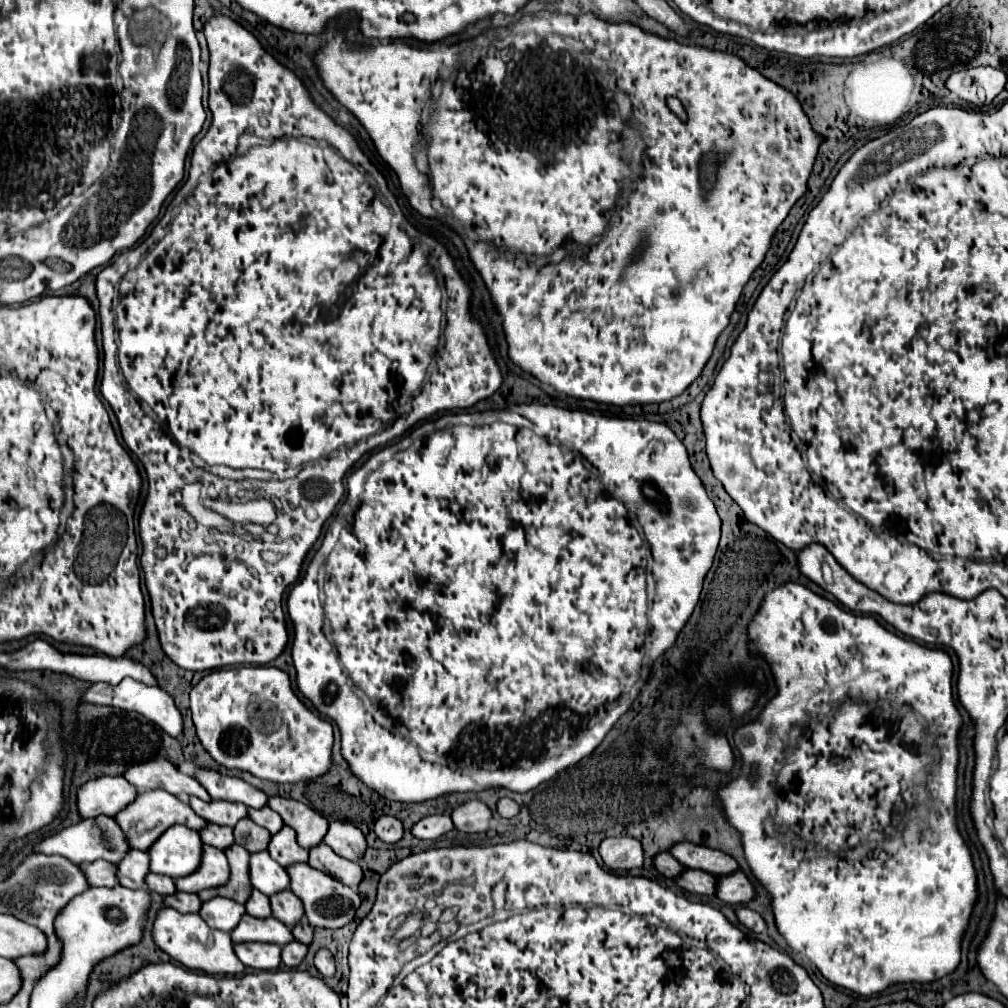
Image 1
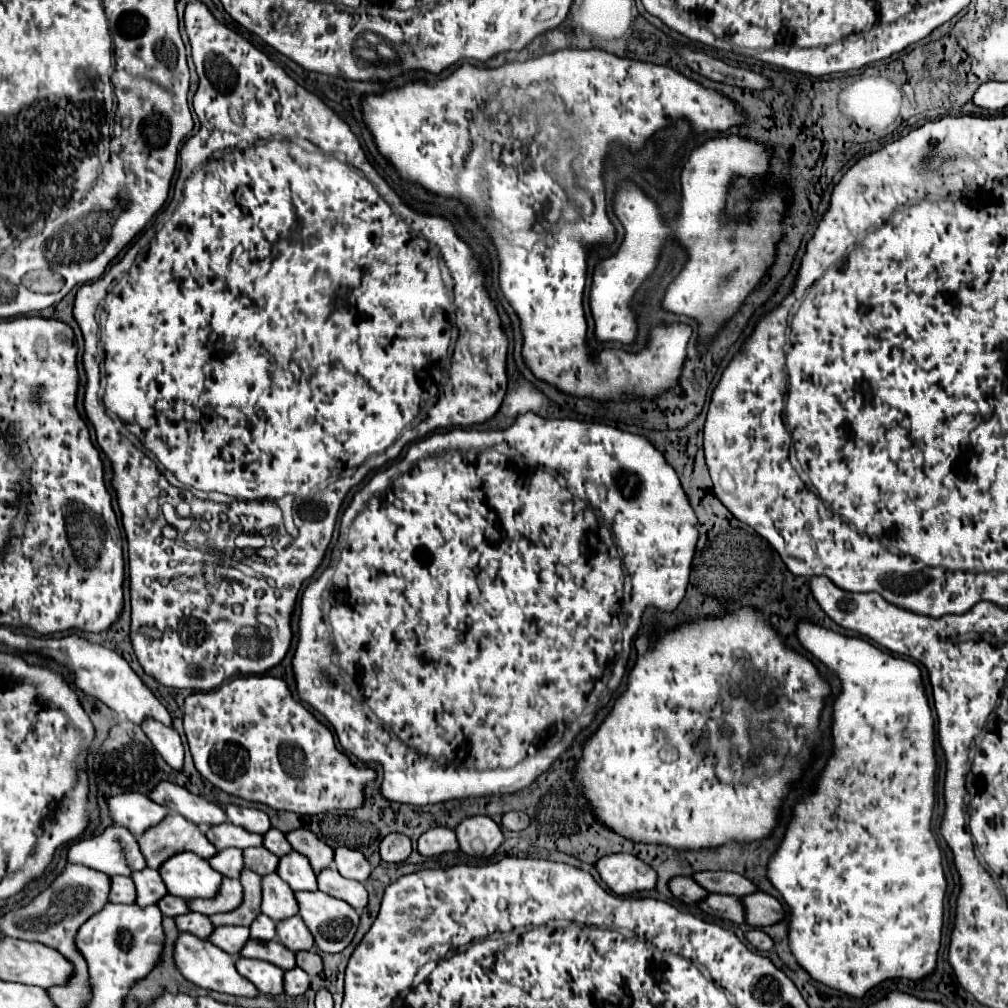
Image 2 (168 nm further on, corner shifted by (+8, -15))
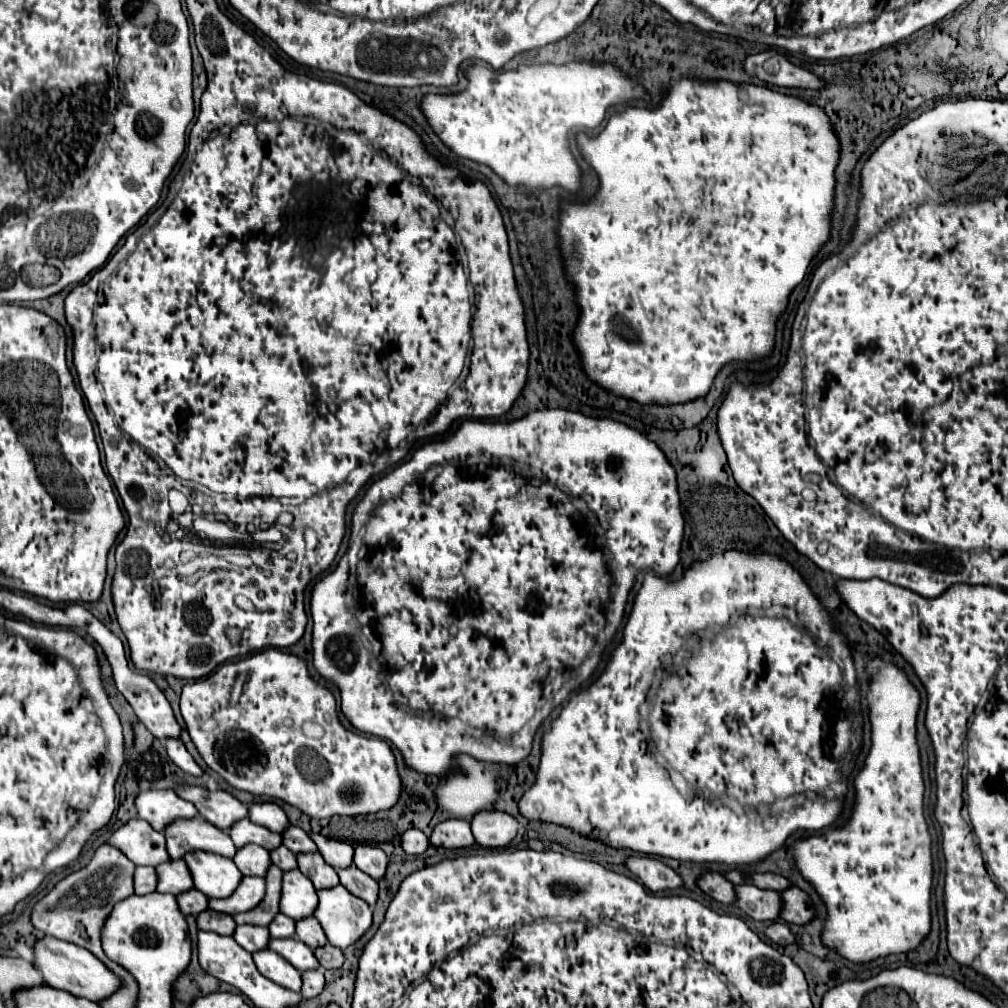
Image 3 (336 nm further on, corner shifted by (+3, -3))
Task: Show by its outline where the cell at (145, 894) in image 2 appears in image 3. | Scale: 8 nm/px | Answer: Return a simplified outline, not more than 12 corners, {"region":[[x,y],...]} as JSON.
{"region":[[183,859],[159,865],[159,893],[193,889]]}

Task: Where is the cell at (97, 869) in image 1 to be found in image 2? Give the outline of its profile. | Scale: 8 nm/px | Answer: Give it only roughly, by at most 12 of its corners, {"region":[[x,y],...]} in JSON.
{"region":[[110,877],[110,901],[134,903],[130,877]]}

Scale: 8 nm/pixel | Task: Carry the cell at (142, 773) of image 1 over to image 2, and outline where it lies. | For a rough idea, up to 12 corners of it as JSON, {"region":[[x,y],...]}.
{"region":[[170,781],[148,793],[196,825],[226,821],[216,803]]}

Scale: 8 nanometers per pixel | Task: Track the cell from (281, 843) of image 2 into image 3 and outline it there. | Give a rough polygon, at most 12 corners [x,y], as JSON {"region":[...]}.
{"region":[[299,827],[283,833],[293,853],[317,853],[313,839]]}

